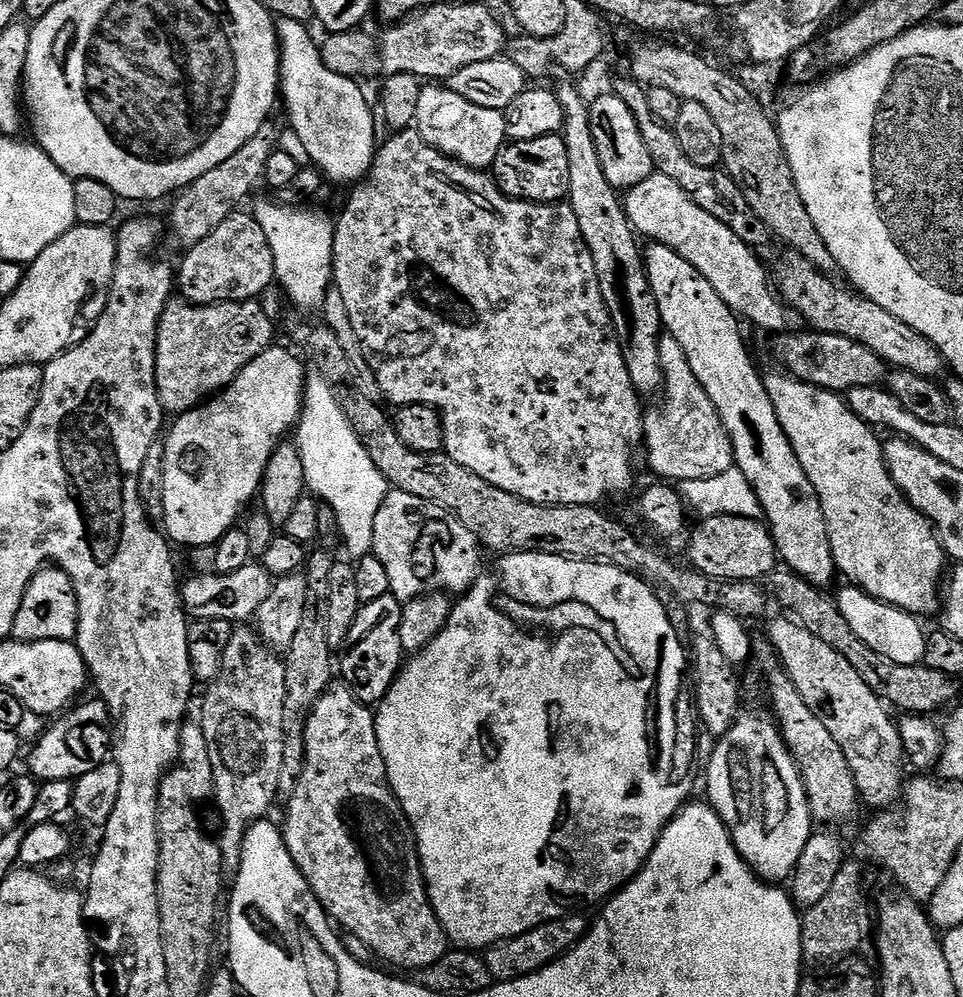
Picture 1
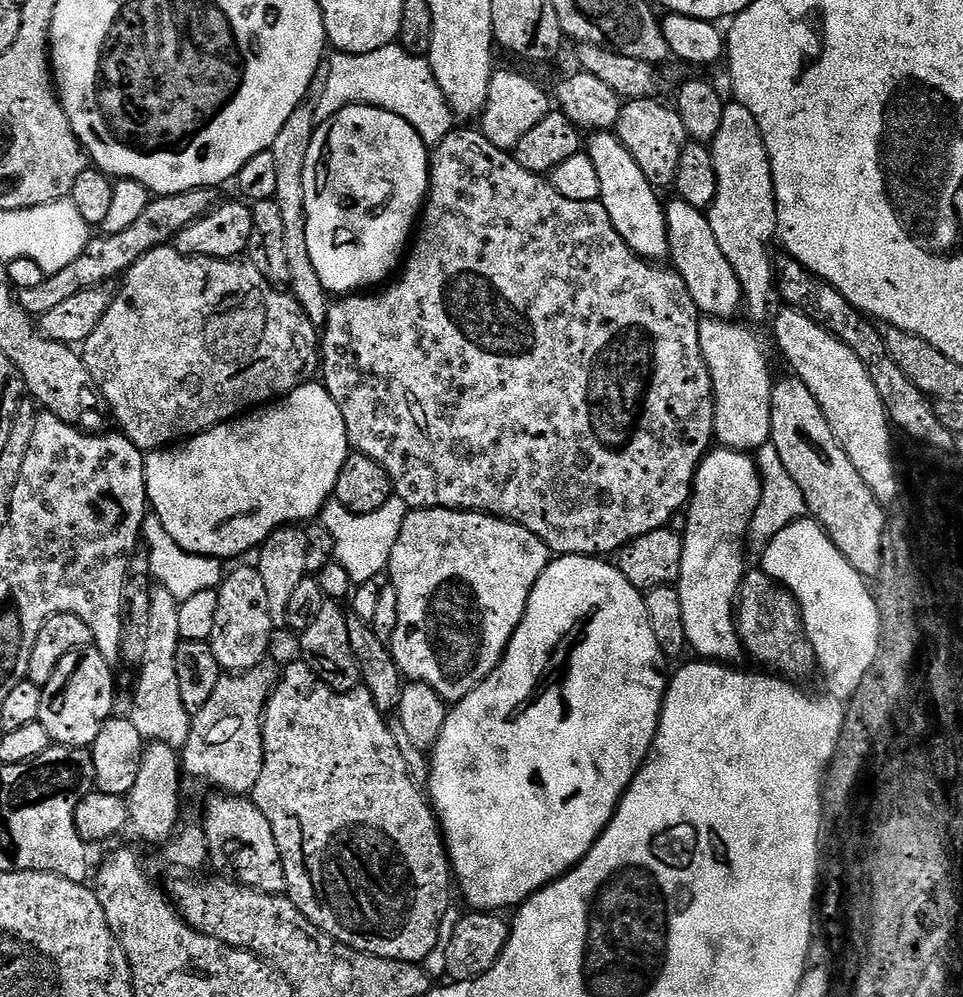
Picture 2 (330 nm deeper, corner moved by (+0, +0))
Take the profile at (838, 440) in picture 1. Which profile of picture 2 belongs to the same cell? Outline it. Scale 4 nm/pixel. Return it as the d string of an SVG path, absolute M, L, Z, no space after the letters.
M672 198L666 204L666 222L671 267L686 282L686 290L690 298L694 298L696 309L708 318L735 317L732 315L742 308L740 283L730 262L726 262L726 254L722 254L718 246L718 238L714 238L714 230L710 230L707 215L685 200Z

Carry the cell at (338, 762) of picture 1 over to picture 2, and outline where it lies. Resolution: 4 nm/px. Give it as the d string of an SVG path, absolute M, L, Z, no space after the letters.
M303 662L290 665L285 672L281 671L276 687L272 690L272 696L264 707L262 778L258 778L250 796L258 806L258 810L266 814L266 822L270 822L274 830L274 842L278 842L280 861L284 867L286 895L296 903L298 910L302 910L302 914L311 924L318 926L318 930L322 930L327 936L333 936L339 944L345 944L371 956L401 960L407 964L420 964L427 958L438 942L442 916L454 904L452 866L448 863L448 849L444 846L444 837L436 813L426 799L421 785L417 784L408 773L408 767L402 758L402 750L398 750L398 745L391 734L389 721L385 713L380 712L374 698L365 687L358 687L352 692L336 692L333 688L326 687Z

